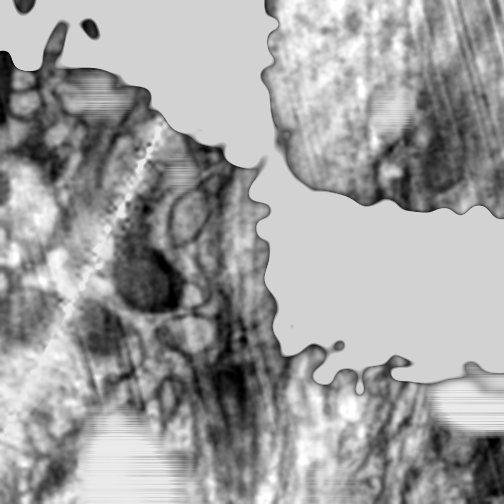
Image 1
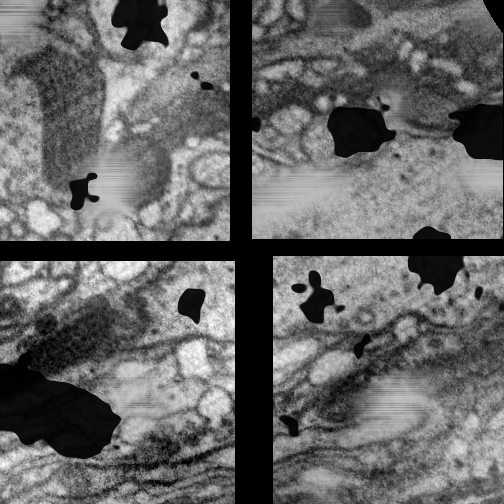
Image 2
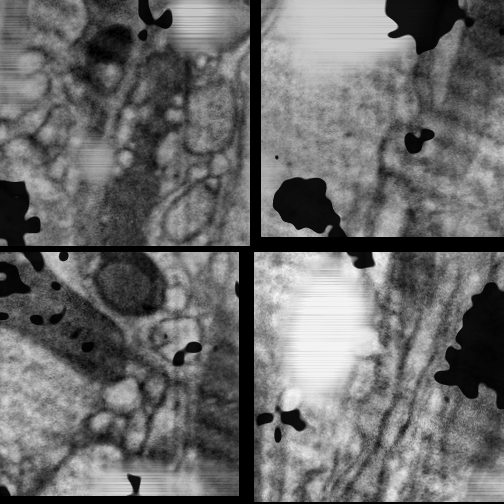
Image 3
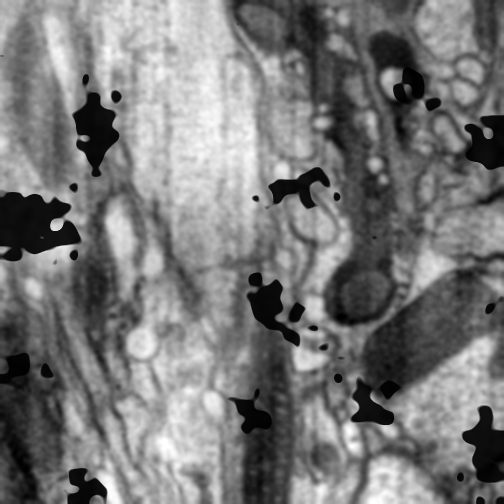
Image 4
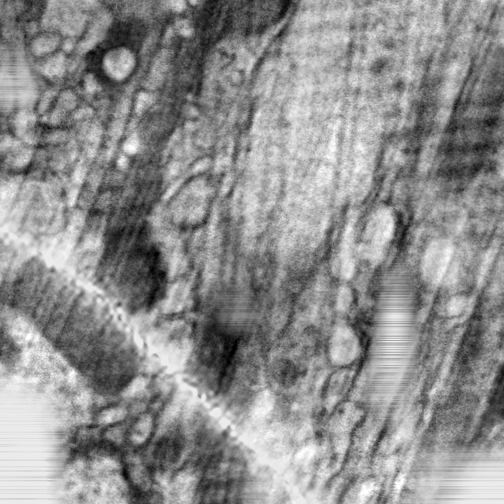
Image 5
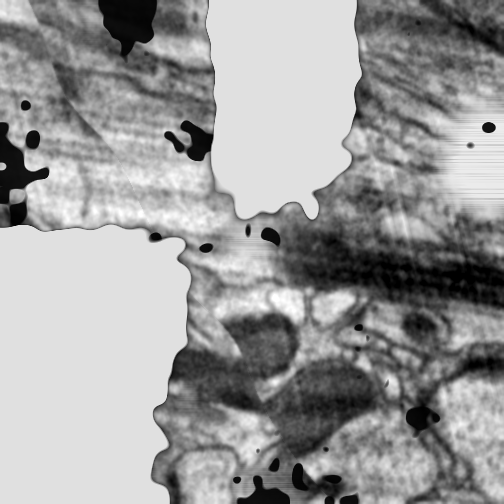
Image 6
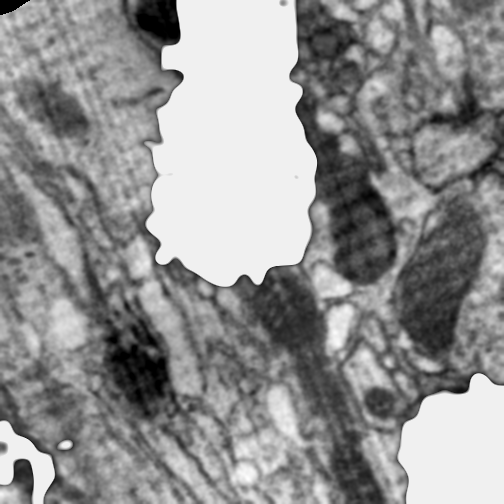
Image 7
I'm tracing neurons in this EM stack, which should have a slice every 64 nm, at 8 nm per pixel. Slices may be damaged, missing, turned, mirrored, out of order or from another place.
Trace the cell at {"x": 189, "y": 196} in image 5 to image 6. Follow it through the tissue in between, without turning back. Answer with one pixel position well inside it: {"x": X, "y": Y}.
{"x": 197, "y": 285}

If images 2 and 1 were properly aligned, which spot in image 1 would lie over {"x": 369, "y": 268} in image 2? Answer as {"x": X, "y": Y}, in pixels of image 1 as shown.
{"x": 318, "y": 165}

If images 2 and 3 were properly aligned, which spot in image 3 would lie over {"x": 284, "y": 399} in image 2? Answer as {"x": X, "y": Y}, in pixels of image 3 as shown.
{"x": 381, "y": 314}

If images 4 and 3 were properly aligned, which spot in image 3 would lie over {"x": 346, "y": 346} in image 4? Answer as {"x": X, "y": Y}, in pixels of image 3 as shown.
{"x": 144, "y": 337}

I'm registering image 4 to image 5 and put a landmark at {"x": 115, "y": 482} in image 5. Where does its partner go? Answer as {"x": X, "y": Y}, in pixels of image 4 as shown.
{"x": 371, "y": 490}

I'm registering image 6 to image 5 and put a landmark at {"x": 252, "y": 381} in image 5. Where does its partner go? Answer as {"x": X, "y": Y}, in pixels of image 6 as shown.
{"x": 377, "y": 232}

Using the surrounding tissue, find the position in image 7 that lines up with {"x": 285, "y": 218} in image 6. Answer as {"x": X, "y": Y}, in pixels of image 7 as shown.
{"x": 245, "y": 297}

